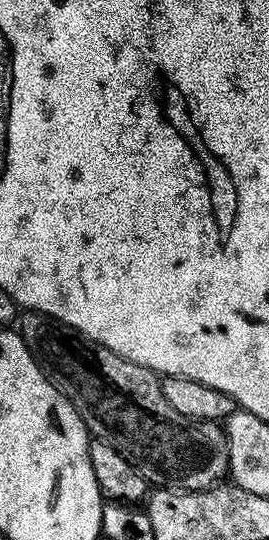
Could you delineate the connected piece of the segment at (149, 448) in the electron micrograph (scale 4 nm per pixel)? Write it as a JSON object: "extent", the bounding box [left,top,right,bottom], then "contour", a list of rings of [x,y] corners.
{"extent":[17,311,228,493],"contour":[[[27,311],[17,319],[19,336],[25,341],[29,353],[36,363],[43,368],[44,375],[59,388],[59,391],[77,409],[81,421],[88,432],[98,442],[108,443],[129,465],[133,465],[143,474],[148,484],[159,489],[170,489],[176,493],[206,491],[216,486],[219,479],[228,474],[227,437],[219,423],[206,423],[189,417],[181,417],[173,405],[165,401],[161,393],[161,379],[156,372],[145,365],[137,365],[101,345],[96,339],[89,339],[80,331],[67,327],[57,319],[37,311]]]}

